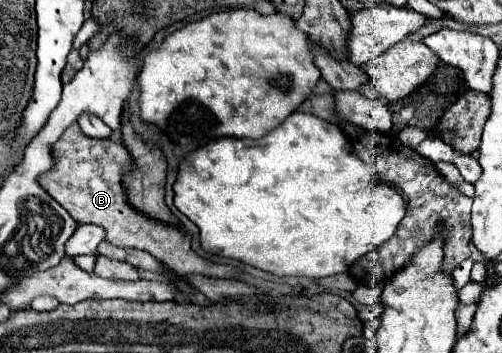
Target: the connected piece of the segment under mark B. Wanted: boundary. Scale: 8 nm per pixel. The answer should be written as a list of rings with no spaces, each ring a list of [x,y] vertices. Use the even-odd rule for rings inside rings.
[[[74,123],[66,133],[62,133],[58,145],[54,145],[54,165],[38,177],[38,183],[42,183],[46,193],[56,199],[76,223],[100,225],[106,231],[106,241],[112,245],[148,251],[180,275],[200,273],[206,277],[230,279],[238,273],[230,265],[216,265],[196,255],[190,247],[190,235],[178,227],[162,225],[132,209],[122,187],[122,175],[126,169],[130,169],[130,153],[122,143],[114,139],[90,139],[78,129],[78,123]]]

